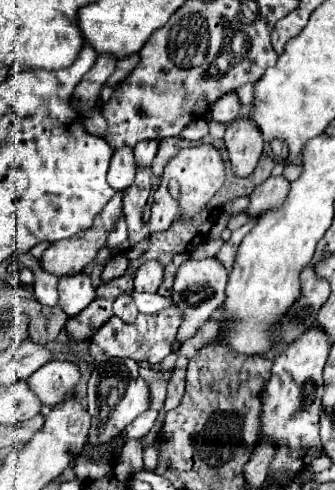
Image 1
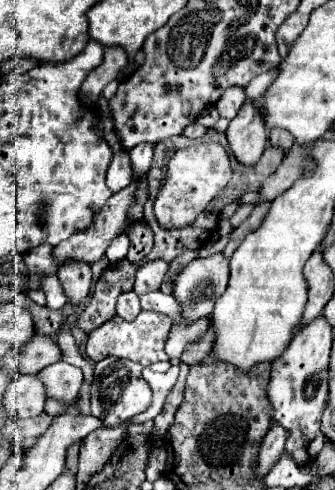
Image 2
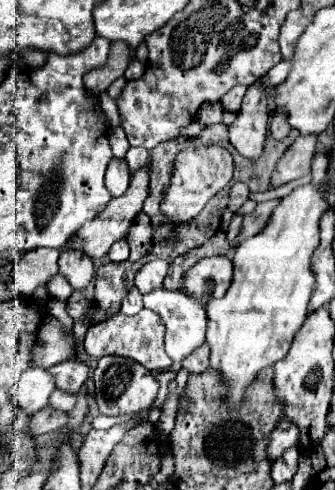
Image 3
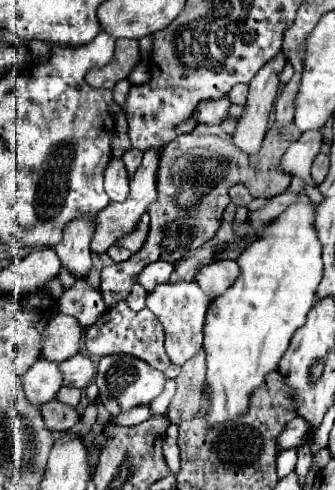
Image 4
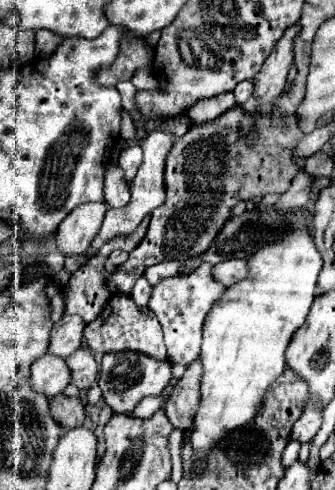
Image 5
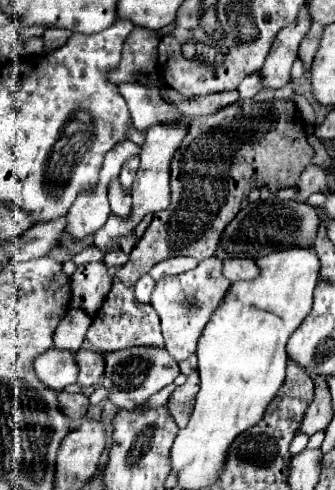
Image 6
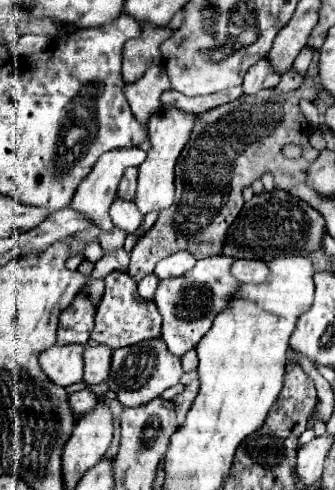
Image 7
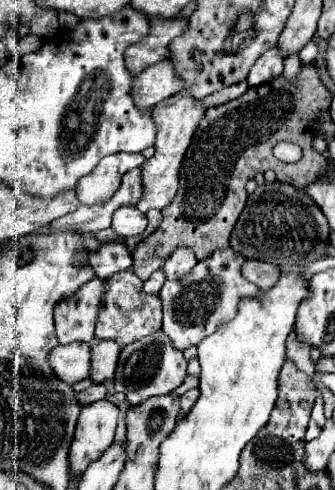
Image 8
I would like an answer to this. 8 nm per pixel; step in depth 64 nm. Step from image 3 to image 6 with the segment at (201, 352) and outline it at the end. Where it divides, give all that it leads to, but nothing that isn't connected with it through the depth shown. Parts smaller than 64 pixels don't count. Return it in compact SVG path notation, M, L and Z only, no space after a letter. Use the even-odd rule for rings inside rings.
M192 372L188 376L186 384L184 386L178 386L176 392L168 400L168 408L170 408L174 420L178 422L180 428L184 428L186 422L188 422L188 416L190 416L192 406L194 406L196 392L198 392L198 372Z

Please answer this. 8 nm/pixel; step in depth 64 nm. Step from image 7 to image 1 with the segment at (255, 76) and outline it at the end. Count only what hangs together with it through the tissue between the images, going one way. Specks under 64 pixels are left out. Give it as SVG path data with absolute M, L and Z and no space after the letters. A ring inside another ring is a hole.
M228 92L226 96L222 96L220 100L216 100L216 104L210 108L210 120L218 120L218 122L232 122L238 118L240 114L240 98L236 92Z

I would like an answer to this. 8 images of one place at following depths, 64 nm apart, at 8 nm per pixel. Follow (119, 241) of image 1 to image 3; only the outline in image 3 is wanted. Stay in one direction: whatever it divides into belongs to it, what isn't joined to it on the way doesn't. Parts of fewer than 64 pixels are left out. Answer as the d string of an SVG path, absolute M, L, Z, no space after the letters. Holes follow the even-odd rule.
M120 240L120 242L116 242L116 244L112 244L112 248L108 250L108 258L112 260L112 262L122 262L122 260L128 260L128 244L126 244L126 240Z

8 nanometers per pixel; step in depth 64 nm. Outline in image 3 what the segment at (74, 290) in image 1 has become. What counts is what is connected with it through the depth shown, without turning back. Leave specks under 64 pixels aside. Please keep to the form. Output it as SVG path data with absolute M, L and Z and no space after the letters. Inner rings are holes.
M70 246L60 248L58 264L60 264L60 272L68 278L68 282L72 284L74 290L84 290L94 276L92 260L82 250L76 250Z

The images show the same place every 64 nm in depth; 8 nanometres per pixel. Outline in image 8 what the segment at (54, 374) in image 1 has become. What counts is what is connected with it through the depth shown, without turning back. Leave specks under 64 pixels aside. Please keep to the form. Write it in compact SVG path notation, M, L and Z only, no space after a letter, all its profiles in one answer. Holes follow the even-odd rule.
M100 340L92 344L92 382L104 382L114 378L120 352L122 346L114 340Z

